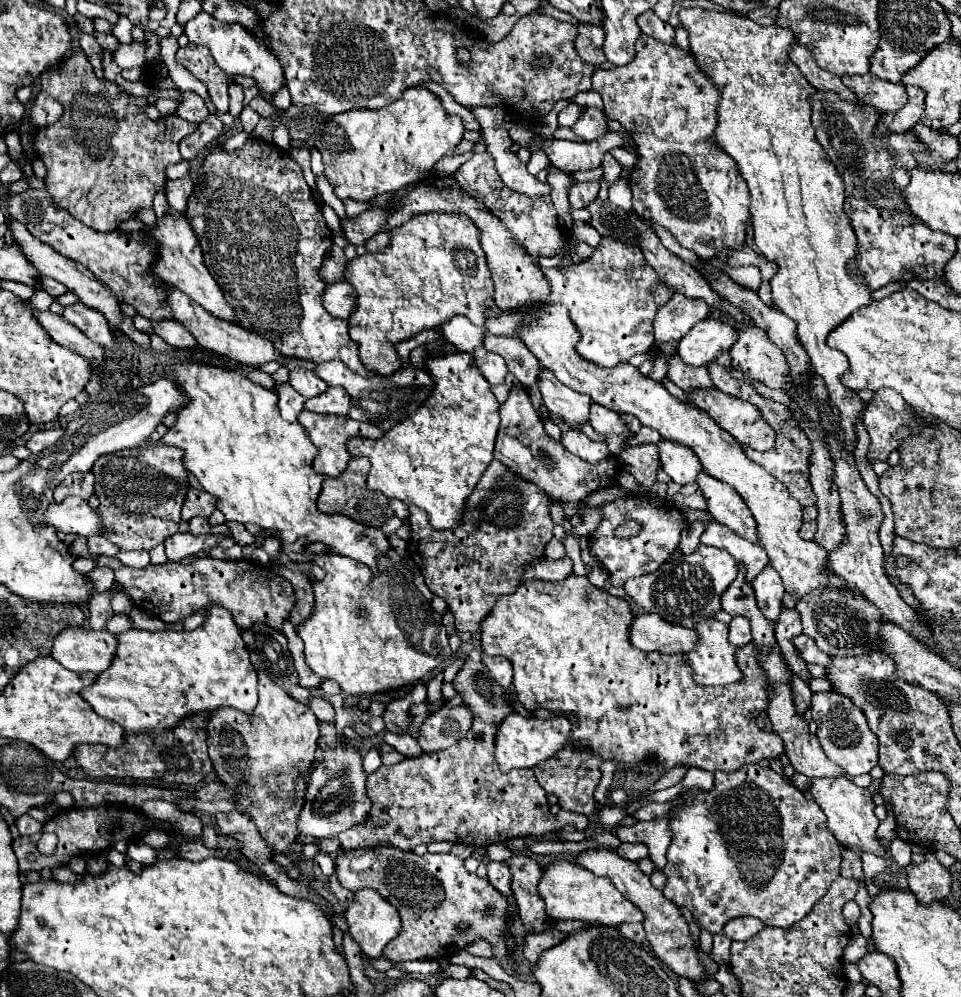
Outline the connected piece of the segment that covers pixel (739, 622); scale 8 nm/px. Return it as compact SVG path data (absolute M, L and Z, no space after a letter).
M735 616L729 624L729 640L735 646L745 646L751 642L751 626L749 620L745 620L743 616Z

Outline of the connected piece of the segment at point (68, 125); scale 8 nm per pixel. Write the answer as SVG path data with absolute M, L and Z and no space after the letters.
M81 52L81 62L71 64L69 58L61 60L57 66L47 68L41 74L43 90L63 104L63 116L57 126L45 126L35 130L33 146L35 154L47 166L47 176L43 178L45 190L51 194L53 202L59 208L65 208L71 216L81 220L85 226L109 232L121 220L131 218L139 208L151 208L155 192L165 184L165 168L181 162L179 140L191 134L197 124L179 126L179 136L167 136L167 126L163 120L153 122L147 118L145 110L149 108L145 98L135 98L127 94L119 84L97 78L91 62Z

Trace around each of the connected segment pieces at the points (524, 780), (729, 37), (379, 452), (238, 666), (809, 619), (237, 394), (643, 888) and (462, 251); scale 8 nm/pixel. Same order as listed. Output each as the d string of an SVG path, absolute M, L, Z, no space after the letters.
M475 648L469 652L463 668L453 678L455 690L463 696L463 704L467 704L473 710L473 728L467 732L459 744L431 754L421 754L415 758L403 758L399 764L393 766L381 766L377 772L373 772L367 778L367 796L373 800L373 806L369 810L369 816L365 822L355 824L353 828L341 832L337 838L341 840L343 850L353 848L375 848L379 844L391 844L401 850L413 850L417 844L429 844L437 840L449 840L449 842L461 842L469 846L489 846L507 842L511 838L519 836L539 836L545 832L557 832L565 824L577 824L579 830L589 826L589 818L581 816L577 812L559 810L557 816L549 814L549 802L545 796L545 790L541 784L537 784L533 770L513 770L503 774L493 758L493 740L495 732L501 724L501 720L511 712L509 704L505 700L503 688L491 678L489 670L485 668L481 660L481 648Z
M681 8L679 10L679 20L681 20L681 26L689 32L689 50L693 52L695 60L697 60L697 66L699 70L715 84L715 88L721 92L721 102L719 102L719 108L717 108L717 128L715 128L715 144L725 150L739 166L739 172L741 176L745 178L747 186L749 186L749 192L751 192L751 224L753 224L753 232L755 232L755 244L757 248L763 252L765 258L777 262L779 266L779 272L771 278L771 292L773 292L773 304L783 312L787 314L791 320L797 322L797 334L799 334L799 340L801 344L805 346L807 354L811 356L811 364L813 364L813 370L815 374L819 374L823 380L825 380L825 386L829 390L829 398L831 398L831 406L839 408L839 420L831 416L831 406L823 406L821 408L821 414L823 414L823 422L827 424L827 428L833 428L833 424L837 422L839 428L845 432L847 436L847 450L851 452L853 446L855 446L855 432L853 432L853 424L861 418L863 414L863 408L865 404L861 402L861 398L857 396L857 392L851 392L849 388L845 388L841 384L841 374L849 368L849 360L845 358L843 352L839 350L833 350L825 344L825 338L827 334L839 326L845 318L849 318L855 310L859 310L861 306L867 306L871 304L871 290L865 288L865 284L859 280L857 274L849 274L847 270L847 262L855 256L855 244L857 244L857 238L853 234L853 228L849 224L849 218L847 214L843 212L843 202L845 202L845 188L843 188L843 180L837 176L837 170L833 164L829 164L827 160L827 154L825 150L821 148L821 144L817 142L815 138L815 130L811 126L811 104L809 104L809 96L815 92L813 86L809 86L809 82L801 76L799 68L793 66L793 62L789 60L787 52L789 52L789 46L795 42L795 36L791 30L787 28L781 28L781 26L761 26L757 24L755 20L749 20L749 16L745 14L737 14L737 12L717 12L717 10L705 10L705 8Z
M455 352L427 358L425 368L433 378L433 390L429 398L413 412L409 418L397 422L391 432L385 432L379 440L369 438L349 438L347 448L351 456L365 456L371 462L371 470L367 474L367 488L379 490L387 498L399 498L407 506L417 506L427 512L429 522L437 530L455 528L463 514L465 500L477 486L483 470L493 460L493 444L499 430L499 402L489 388L489 382L477 372L477 364L473 364L473 356L465 356L465 352Z
M211 606L205 622L195 630L145 632L131 628L117 634L117 652L111 666L97 674L93 686L83 688L81 698L85 698L99 716L117 722L129 734L161 732L173 728L183 716L203 710L213 712L221 706L233 706L251 714L257 706L257 672L249 662L249 652L229 610Z
M825 588L819 592L809 592L809 596L801 598L795 608L801 614L803 634L813 638L817 646L831 656L865 654L875 646L873 642L877 642L881 614L869 600L865 600L863 594L855 596L853 590L837 592L837 590Z
M195 356L173 360L167 368L167 378L173 380L177 388L181 388L181 392L187 396L187 404L177 408L177 420L161 438L161 442L183 450L185 468L199 480L203 490L217 498L217 510L221 510L227 520L257 524L271 530L273 536L283 542L283 550L289 554L289 558L299 562L301 570L313 578L321 580L325 572L303 554L303 548L311 542L323 542L331 552L363 562L373 572L377 572L375 556L385 554L391 548L387 536L381 532L381 528L361 526L347 516L323 514L317 510L315 502L321 492L321 482L325 480L325 476L315 474L311 468L311 462L317 456L317 448L299 422L287 422L281 418L279 396L275 390L255 384L239 366L217 366Z
M609 848L585 850L577 856L577 862L597 876L607 876L617 886L617 890L643 912L643 916L645 916L643 926L645 926L645 932L647 932L647 940L649 940L655 956L661 962L665 962L679 976L685 976L685 978L691 978L691 980L703 980L703 966L697 958L697 950L695 950L695 944L691 940L689 926L687 926L685 918L681 916L679 908L675 904L671 904L663 896L663 892L657 890L651 884L649 876L645 876L635 862L629 862L629 860L621 858L615 850L609 850Z
M427 212L411 216L409 222L391 230L391 240L385 248L347 260L345 282L357 292L355 310L349 316L349 336L359 344L359 356L367 370L375 370L383 376L399 370L401 360L395 352L395 344L415 336L427 328L439 328L457 314L467 316L473 324L483 326L493 312L493 280L489 276L487 260L479 244L479 230L467 216L455 212Z

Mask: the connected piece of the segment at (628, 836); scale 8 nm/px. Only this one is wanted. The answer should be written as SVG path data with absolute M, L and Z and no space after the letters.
M655 818L655 822L639 822L635 826L619 826L616 836L621 842L643 842L649 846L649 858L655 868L661 870L665 866L665 852L671 844L669 818Z

